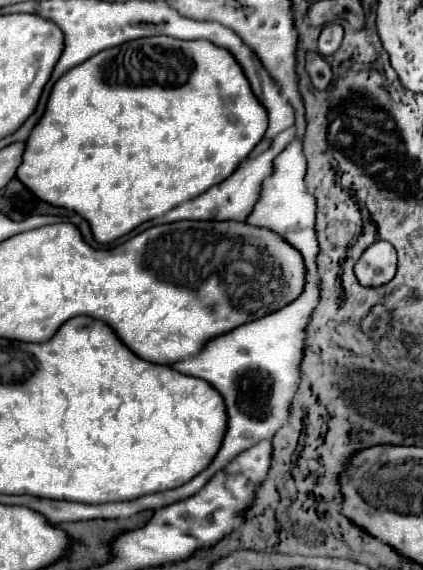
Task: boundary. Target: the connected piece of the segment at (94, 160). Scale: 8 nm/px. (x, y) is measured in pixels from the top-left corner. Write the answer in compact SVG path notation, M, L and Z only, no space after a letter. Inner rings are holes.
M159 35L159 37L145 37L145 39L135 39L135 41L123 43L119 47L103 51L103 53L91 57L89 61L73 67L53 85L51 97L47 101L47 111L27 139L27 151L23 153L23 163L17 169L19 181L25 187L29 187L39 199L43 199L43 201L47 201L55 207L73 209L81 217L85 217L89 221L89 225L93 227L91 229L93 237L99 243L111 243L111 241L127 235L129 231L133 231L141 223L151 221L155 217L161 217L163 213L171 211L179 203L191 201L197 195L201 195L203 191L207 191L209 187L221 183L223 179L227 179L239 167L239 163L255 149L255 145L267 133L267 111L262 106L263 103L259 103L255 99L255 95L251 91L251 85L247 83L247 79L243 75L243 69L239 67L239 61L227 49L221 49L221 47L217 47L215 55L225 57L225 59L221 59L221 63L223 63L221 71L209 69L209 71L201 71L201 73L179 73L179 41L169 39L169 43L165 43L165 47L163 47L161 35ZM227 57L231 57L231 81L227 79Z

